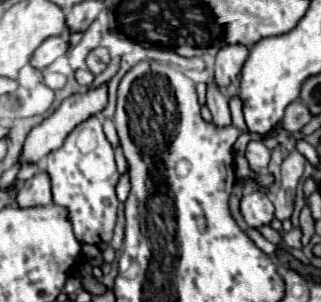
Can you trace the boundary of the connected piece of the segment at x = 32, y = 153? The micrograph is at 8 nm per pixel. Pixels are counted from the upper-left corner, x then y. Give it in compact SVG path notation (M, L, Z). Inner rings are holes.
M103 82L101 86L97 88L87 88L87 92L81 92L81 94L73 94L69 96L67 100L63 100L63 104L49 116L45 118L39 126L35 126L27 140L25 140L25 148L23 148L23 162L39 162L43 156L47 156L49 152L57 150L63 146L65 138L73 132L75 126L79 126L81 122L85 122L87 118L91 116L97 116L99 112L103 112L103 108L107 106L107 82Z

